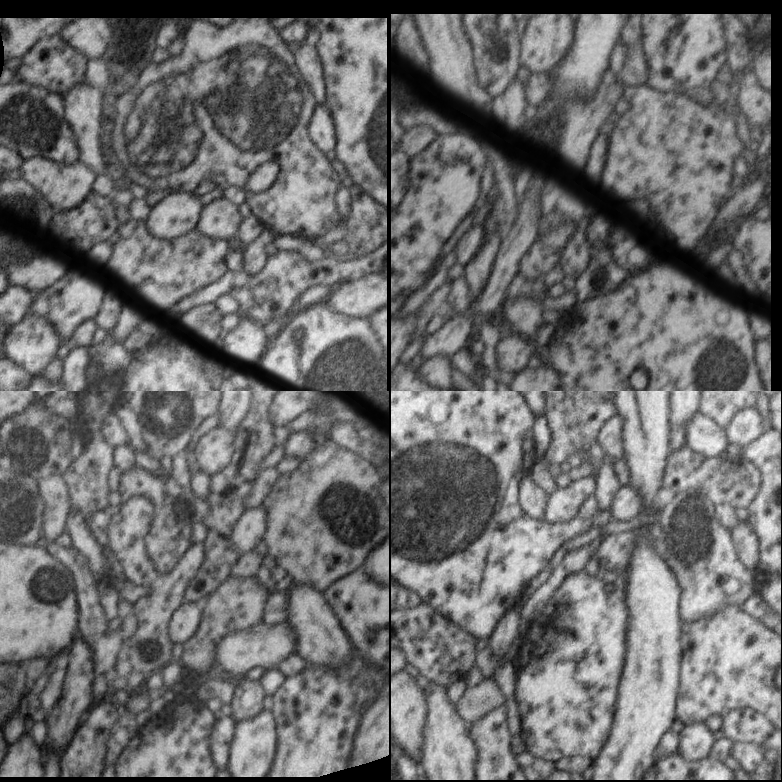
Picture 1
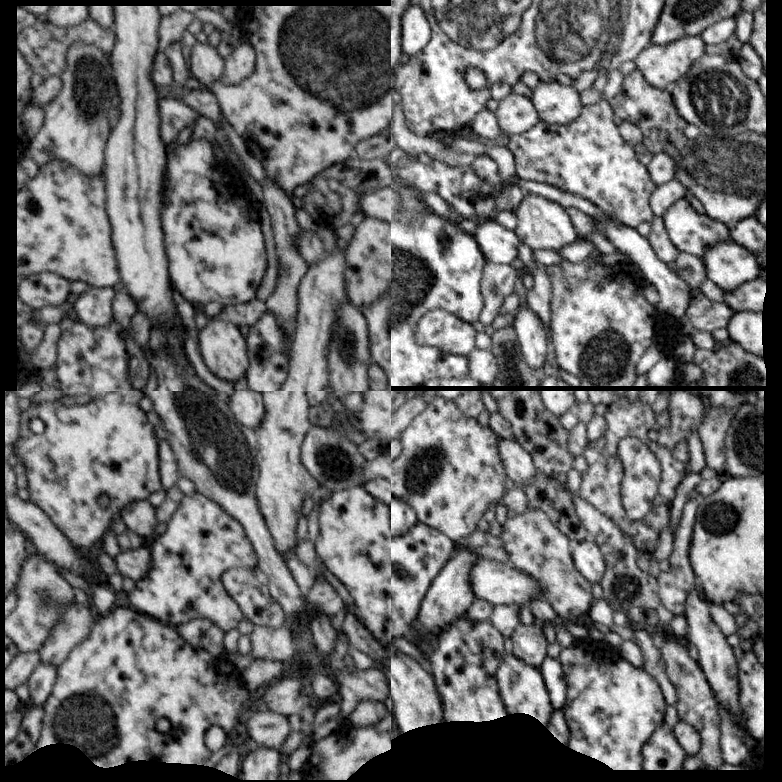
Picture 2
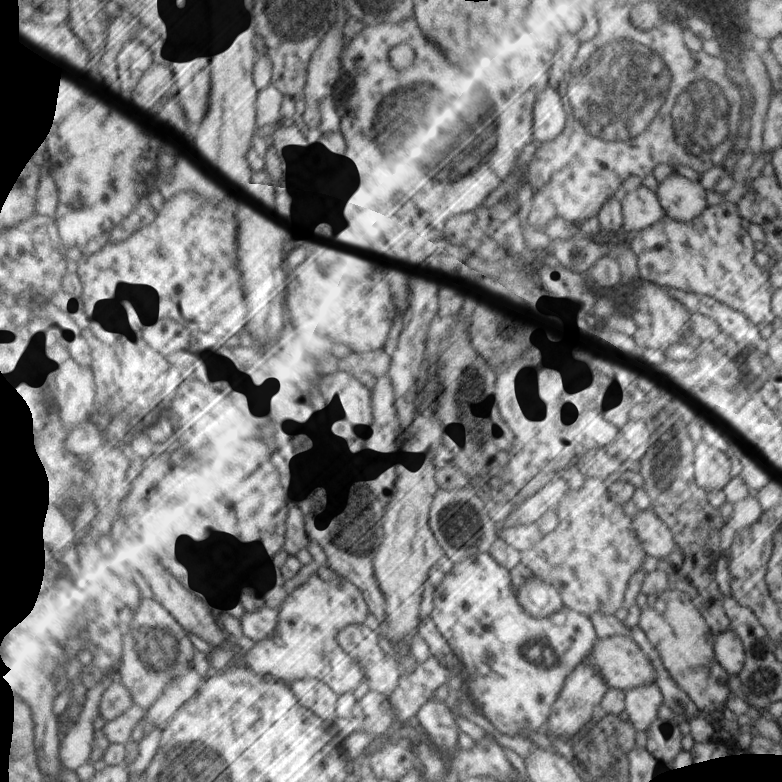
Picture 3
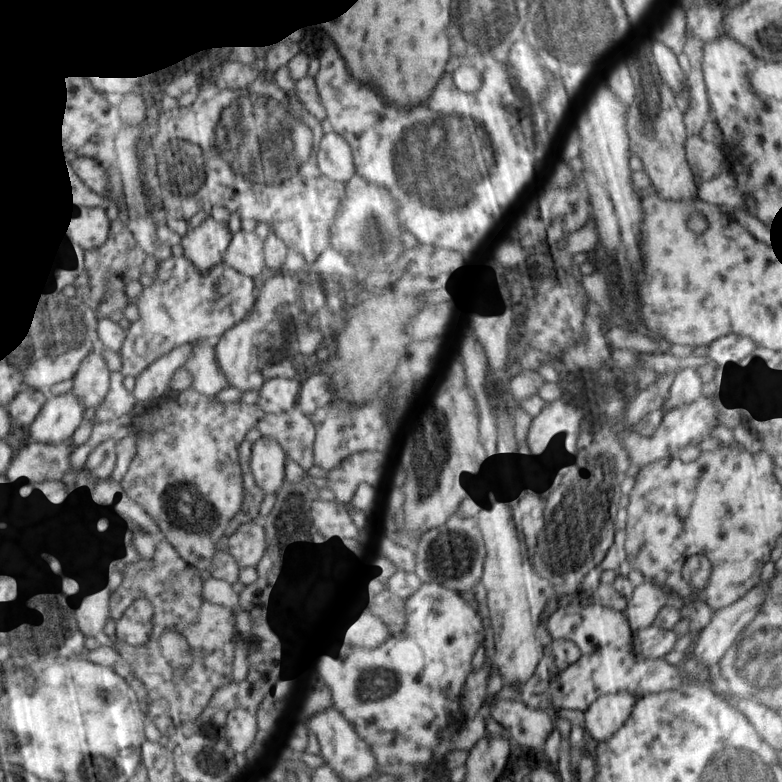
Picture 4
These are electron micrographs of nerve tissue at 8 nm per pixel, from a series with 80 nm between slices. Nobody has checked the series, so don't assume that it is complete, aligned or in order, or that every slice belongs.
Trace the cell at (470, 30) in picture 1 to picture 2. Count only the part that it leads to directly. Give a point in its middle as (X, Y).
(270, 368)

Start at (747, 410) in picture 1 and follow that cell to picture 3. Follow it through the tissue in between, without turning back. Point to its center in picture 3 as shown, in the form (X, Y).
(135, 59)

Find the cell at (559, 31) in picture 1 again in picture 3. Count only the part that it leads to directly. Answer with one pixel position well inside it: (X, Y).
(350, 404)

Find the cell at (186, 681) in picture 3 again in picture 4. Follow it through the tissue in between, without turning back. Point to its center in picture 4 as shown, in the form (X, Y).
(766, 724)

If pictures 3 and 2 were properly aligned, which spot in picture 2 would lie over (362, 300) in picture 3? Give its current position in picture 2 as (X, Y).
(239, 255)

